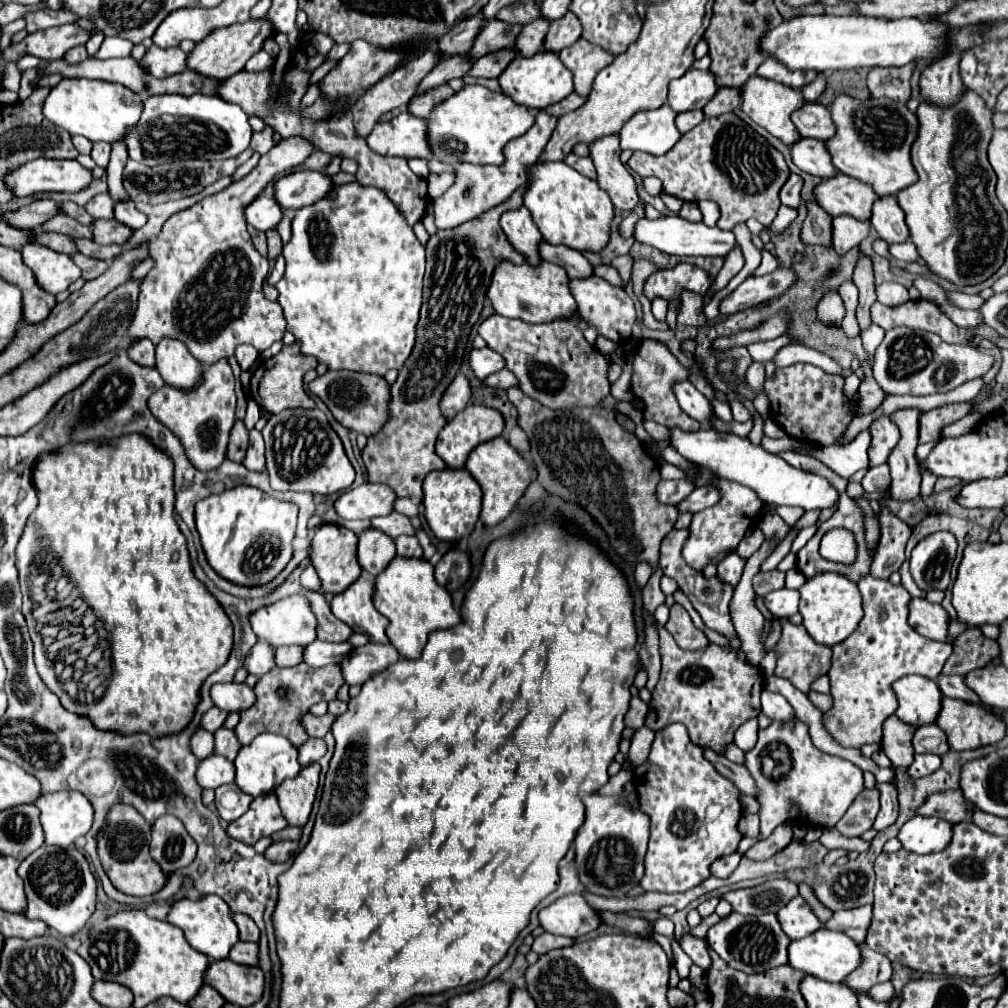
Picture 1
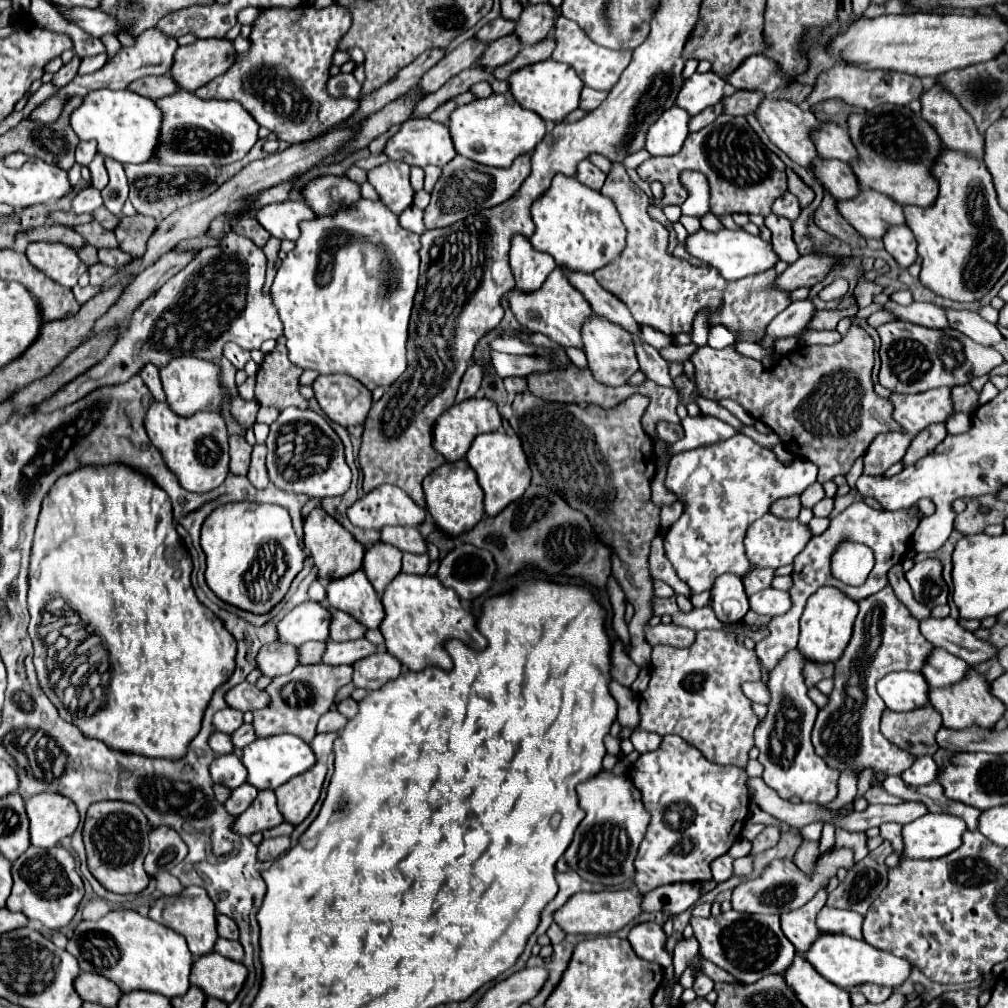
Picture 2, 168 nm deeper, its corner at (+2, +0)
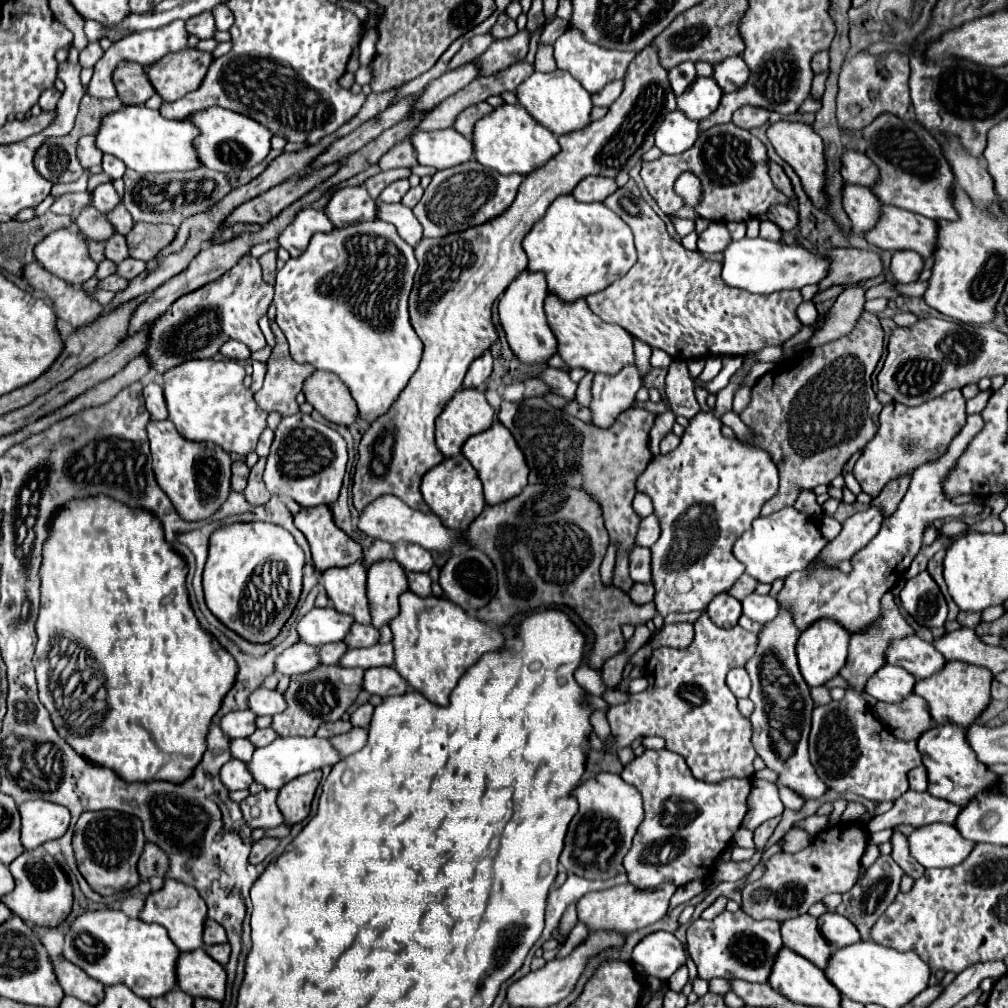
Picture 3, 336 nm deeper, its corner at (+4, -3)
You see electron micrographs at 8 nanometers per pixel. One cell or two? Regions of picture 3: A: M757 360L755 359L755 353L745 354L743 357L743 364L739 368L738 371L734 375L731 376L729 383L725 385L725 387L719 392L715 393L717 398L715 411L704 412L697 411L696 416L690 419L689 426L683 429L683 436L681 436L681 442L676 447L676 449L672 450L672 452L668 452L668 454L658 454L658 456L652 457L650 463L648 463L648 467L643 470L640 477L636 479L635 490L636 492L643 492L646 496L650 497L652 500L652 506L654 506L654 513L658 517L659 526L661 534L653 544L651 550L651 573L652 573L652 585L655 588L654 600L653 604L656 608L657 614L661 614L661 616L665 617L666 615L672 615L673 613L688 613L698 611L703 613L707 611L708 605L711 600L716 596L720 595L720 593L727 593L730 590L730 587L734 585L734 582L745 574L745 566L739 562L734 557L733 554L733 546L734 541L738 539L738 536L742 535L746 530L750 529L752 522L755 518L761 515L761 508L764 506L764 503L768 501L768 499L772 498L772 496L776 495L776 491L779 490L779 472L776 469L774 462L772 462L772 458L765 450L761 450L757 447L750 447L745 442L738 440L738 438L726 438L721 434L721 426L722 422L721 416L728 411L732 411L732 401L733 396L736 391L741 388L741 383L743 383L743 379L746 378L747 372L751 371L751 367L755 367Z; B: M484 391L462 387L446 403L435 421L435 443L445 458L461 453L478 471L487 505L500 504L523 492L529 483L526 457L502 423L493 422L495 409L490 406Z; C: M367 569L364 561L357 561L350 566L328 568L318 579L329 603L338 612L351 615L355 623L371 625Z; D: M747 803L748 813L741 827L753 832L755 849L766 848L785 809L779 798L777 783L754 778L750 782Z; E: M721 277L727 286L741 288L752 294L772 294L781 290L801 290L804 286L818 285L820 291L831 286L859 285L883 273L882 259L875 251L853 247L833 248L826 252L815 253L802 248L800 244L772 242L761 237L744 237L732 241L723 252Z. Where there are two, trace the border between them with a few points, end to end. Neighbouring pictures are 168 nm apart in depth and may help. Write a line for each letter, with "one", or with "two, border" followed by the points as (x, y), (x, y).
A: one
B: two, border (493, 422), (486, 429), (474, 433), (461, 446), (461, 452)
C: one
D: two, border (780, 816), (769, 817), (752, 831)
E: two, border (824, 252), (829, 259), (829, 268), (824, 277), (816, 284)

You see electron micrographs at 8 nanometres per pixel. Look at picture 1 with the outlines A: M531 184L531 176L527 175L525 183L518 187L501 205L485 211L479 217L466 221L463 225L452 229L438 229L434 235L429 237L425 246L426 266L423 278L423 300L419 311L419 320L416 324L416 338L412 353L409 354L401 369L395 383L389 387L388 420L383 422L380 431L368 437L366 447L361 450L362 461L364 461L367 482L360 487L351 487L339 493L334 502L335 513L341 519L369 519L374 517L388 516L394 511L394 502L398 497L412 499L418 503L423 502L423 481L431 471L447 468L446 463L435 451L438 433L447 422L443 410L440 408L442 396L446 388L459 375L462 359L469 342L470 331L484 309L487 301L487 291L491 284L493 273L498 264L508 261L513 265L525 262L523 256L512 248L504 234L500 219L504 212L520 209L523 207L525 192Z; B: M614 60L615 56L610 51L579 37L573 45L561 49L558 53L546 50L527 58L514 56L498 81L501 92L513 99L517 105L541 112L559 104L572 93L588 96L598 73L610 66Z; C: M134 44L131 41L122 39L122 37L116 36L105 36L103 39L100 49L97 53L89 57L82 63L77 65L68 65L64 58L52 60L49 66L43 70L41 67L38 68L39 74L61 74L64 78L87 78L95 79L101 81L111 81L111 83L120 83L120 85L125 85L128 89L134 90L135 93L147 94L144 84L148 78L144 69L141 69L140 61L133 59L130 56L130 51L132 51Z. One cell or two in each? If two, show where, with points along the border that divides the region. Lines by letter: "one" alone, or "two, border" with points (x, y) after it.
A: two, border (367, 482), (387, 484), (398, 496)
B: two, border (558, 53), (558, 58), (572, 74), (575, 91)
C: two, border (92, 56), (100, 59), (128, 56)

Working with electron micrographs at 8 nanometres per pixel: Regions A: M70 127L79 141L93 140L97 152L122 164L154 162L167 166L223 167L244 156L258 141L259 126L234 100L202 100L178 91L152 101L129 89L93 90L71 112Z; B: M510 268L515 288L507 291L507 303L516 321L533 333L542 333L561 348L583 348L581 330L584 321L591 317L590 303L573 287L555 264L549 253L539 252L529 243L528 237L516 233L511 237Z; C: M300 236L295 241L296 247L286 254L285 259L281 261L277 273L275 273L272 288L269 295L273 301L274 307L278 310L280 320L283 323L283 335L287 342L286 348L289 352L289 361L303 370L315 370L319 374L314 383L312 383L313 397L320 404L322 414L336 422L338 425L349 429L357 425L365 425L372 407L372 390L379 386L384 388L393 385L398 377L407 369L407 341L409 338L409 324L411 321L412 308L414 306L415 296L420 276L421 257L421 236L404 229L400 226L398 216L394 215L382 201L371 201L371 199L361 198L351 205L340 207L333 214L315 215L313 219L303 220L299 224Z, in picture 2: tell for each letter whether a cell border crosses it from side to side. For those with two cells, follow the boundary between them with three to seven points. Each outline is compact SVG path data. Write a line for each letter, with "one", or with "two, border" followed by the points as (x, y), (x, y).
A: two, border (155, 102), (161, 113), (161, 121), (155, 154), (152, 160)
B: two, border (558, 267), (536, 290), (520, 291), (514, 288)
C: two, border (319, 375), (337, 372), (349, 374), (359, 380), (370, 392)

